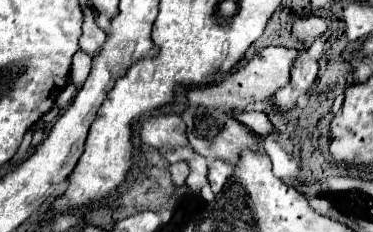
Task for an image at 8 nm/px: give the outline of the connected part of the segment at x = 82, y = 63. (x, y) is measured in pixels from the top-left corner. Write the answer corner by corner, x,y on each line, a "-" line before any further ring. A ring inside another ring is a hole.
82,50
76,52
73,56
71,71
71,81
73,84
84,84
89,75
91,63
92,59
88,54

